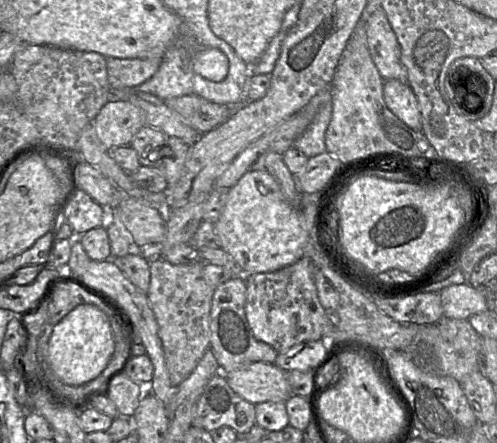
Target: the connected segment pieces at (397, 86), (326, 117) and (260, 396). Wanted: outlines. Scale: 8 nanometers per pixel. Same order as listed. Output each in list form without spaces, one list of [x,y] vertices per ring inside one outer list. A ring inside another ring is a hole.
[[[384,80],[383,97],[388,109],[408,127],[421,131],[422,121],[417,98],[408,83]]]
[[[328,101],[308,128],[294,141],[292,147],[304,153],[308,158],[326,152],[325,133],[331,120],[332,104]]]
[[[252,362],[224,373],[230,388],[244,400],[256,405],[261,402],[285,402],[292,396],[287,372],[273,363]]]

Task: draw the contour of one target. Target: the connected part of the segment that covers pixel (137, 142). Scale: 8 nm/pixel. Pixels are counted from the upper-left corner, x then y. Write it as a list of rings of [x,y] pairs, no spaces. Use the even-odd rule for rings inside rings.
[[[143,126],[133,137],[130,146],[136,151],[140,166],[153,167],[162,157],[167,135],[151,126]]]

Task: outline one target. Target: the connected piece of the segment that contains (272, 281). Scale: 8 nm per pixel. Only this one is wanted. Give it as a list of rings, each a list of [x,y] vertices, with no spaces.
[[[308,257],[274,272],[246,275],[245,315],[254,337],[283,353],[292,346],[308,341],[326,340],[326,313],[318,298],[313,280],[313,264]]]

